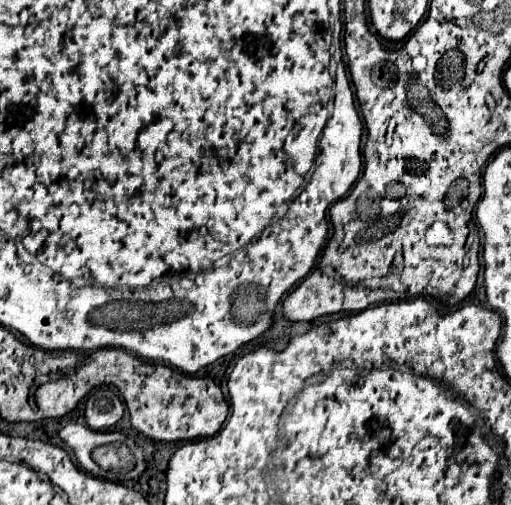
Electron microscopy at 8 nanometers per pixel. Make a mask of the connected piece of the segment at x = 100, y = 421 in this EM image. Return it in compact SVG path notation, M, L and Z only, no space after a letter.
M97 388L91 392L85 408L85 420L93 430L109 430L123 416L123 402L111 388Z

